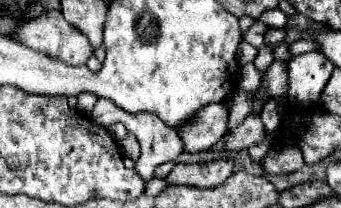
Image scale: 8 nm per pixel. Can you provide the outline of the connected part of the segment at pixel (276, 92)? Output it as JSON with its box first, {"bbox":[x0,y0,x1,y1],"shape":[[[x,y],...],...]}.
{"bbox":[263,61,287,97],"shape":[[[273,61],[263,77],[265,95],[285,97],[287,95],[287,63]]]}

